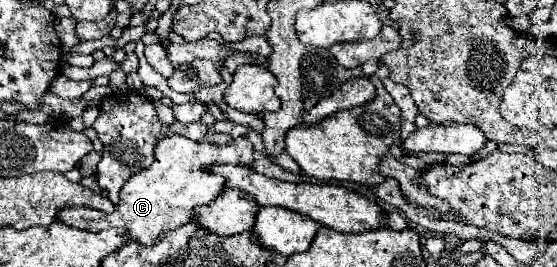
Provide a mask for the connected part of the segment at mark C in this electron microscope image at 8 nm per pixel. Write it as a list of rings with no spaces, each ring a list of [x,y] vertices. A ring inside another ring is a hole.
[[[168,136],[160,138],[154,150],[154,162],[146,170],[134,174],[120,192],[120,202],[112,214],[98,212],[94,208],[66,208],[58,214],[58,218],[74,228],[82,230],[100,230],[100,228],[124,228],[132,240],[140,244],[152,244],[158,240],[158,234],[166,230],[174,230],[182,224],[194,220],[196,208],[212,202],[224,190],[224,178],[220,174],[208,172],[214,164],[238,164],[238,166],[252,166],[254,162],[254,148],[246,136],[232,140],[230,144],[216,146],[208,140],[188,140],[184,136]]]

